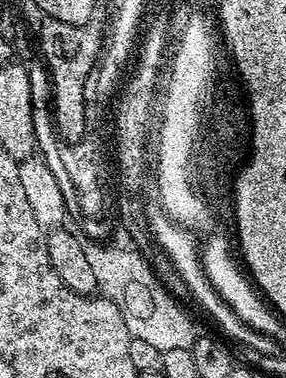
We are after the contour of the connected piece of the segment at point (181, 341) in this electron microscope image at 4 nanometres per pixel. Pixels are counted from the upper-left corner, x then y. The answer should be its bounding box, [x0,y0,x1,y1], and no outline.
[85,243,197,350]

